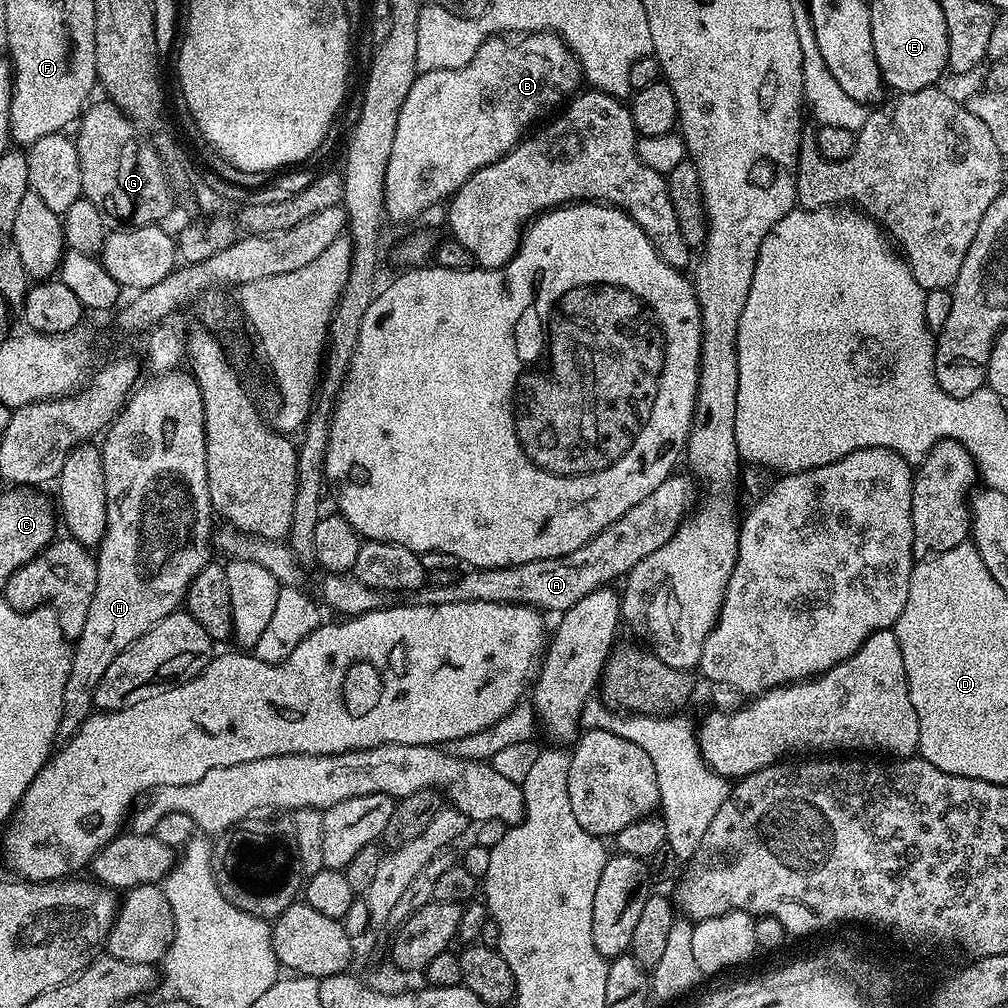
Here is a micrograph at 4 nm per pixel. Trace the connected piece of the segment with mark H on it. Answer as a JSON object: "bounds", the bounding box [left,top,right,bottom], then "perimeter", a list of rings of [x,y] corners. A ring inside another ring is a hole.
{"bounds":[56,370,214,741],"perimeter":[[[169,370],[163,374],[153,375],[151,377],[153,380],[145,388],[143,386],[137,387],[129,395],[116,419],[108,425],[103,433],[102,441],[104,440],[104,444],[99,445],[104,481],[106,482],[104,493],[106,494],[108,525],[104,531],[104,536],[100,539],[98,551],[95,553],[98,582],[94,586],[94,598],[90,602],[90,610],[86,614],[86,626],[82,626],[82,634],[79,640],[75,641],[72,661],[70,662],[70,674],[66,686],[62,690],[62,718],[58,722],[58,730],[56,731],[56,735],[61,741],[69,740],[80,729],[82,722],[86,722],[86,718],[92,715],[94,711],[92,702],[94,690],[98,686],[102,674],[106,674],[106,666],[110,666],[110,662],[114,662],[114,658],[119,652],[126,650],[138,638],[142,638],[142,634],[146,634],[146,630],[150,630],[159,620],[166,618],[171,612],[177,611],[185,603],[190,582],[194,582],[196,575],[210,562],[208,544],[210,548],[210,541],[214,536],[214,527],[212,528],[214,513],[210,502],[210,490],[206,482],[206,438],[204,437],[202,394],[195,379],[187,371],[184,371],[185,373],[180,371]]]}

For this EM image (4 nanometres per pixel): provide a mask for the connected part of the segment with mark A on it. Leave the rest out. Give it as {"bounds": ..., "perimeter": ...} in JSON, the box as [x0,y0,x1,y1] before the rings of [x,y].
{"bounds":[411,475,697,614],"perimeter":[[[670,475],[666,482],[662,482],[662,486],[658,486],[658,490],[654,490],[654,494],[646,494],[638,506],[630,506],[622,518],[610,522],[606,530],[590,538],[586,546],[578,546],[574,554],[553,560],[522,562],[505,568],[468,568],[464,573],[461,571],[456,580],[444,586],[425,583],[417,592],[411,593],[411,603],[422,606],[442,606],[450,602],[527,604],[544,614],[563,614],[570,610],[570,606],[574,606],[574,602],[586,598],[586,594],[627,576],[629,570],[646,558],[646,554],[654,554],[654,550],[666,546],[666,542],[674,538],[680,525],[697,507],[696,487],[697,481],[691,475]]]}

